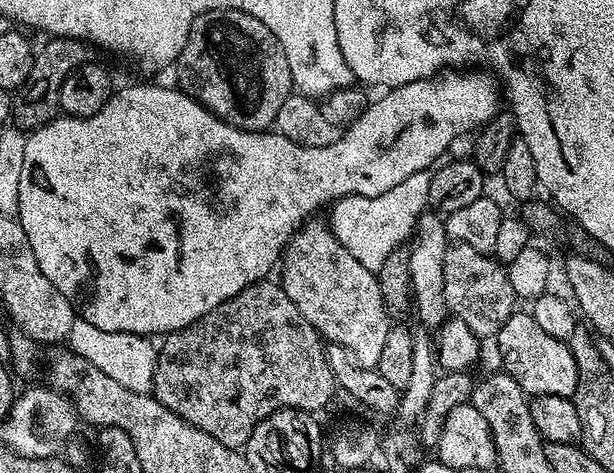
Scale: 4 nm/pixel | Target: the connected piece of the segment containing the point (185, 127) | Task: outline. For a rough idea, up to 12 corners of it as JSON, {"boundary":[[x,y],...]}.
{"boundary":[[488,70],[330,146],[132,84],[27,133],[16,216],[98,330],[160,338],[344,196],[427,172]]}

